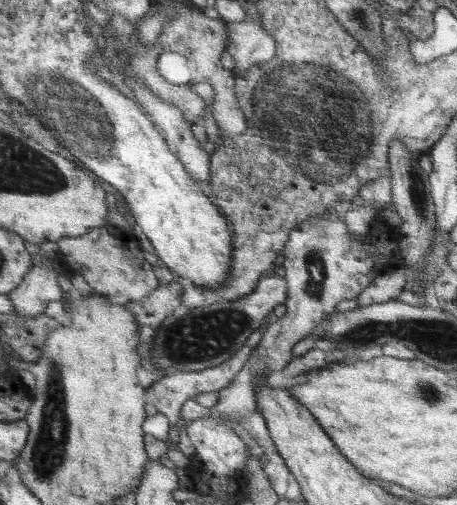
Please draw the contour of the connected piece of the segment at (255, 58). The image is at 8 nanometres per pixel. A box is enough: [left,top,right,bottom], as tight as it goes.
[227,17,275,75]

